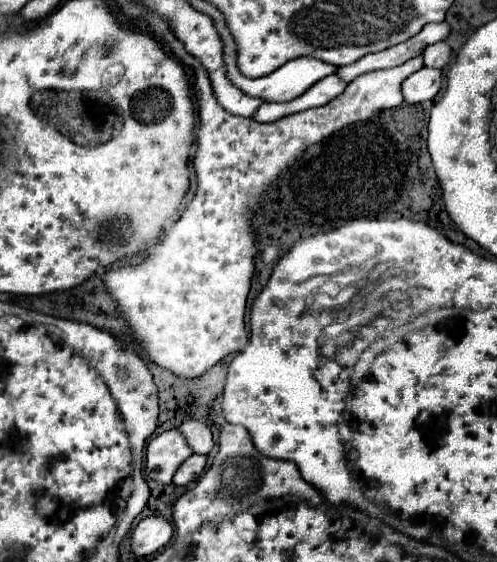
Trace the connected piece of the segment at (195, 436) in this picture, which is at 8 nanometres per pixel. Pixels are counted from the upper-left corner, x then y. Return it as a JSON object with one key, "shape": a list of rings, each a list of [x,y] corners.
{"shape":[[[185,420],[179,426],[179,432],[185,436],[187,444],[193,448],[195,454],[209,454],[213,448],[213,436],[207,424],[199,420]]]}

